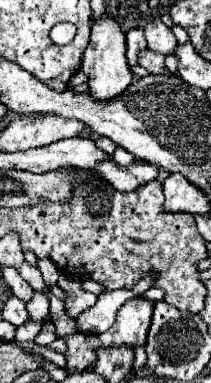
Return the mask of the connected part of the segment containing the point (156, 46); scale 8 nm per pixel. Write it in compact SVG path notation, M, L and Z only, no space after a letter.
M159 17L151 19L145 25L145 37L147 37L147 47L151 51L161 53L161 55L169 55L177 47L175 35L171 33L171 29Z

